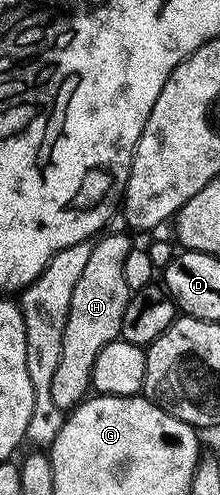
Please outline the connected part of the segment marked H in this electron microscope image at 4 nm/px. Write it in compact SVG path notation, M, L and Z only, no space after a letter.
M105 233L93 245L84 275L78 280L78 288L74 288L62 344L62 364L54 372L54 404L65 412L75 410L89 397L98 356L102 356L111 342L121 341L122 320L126 320L126 308L134 293L134 287L128 283L128 261L132 258L130 239L128 234Z

